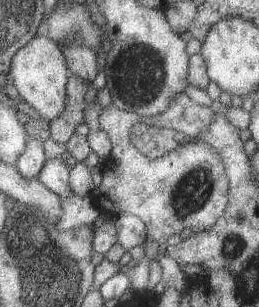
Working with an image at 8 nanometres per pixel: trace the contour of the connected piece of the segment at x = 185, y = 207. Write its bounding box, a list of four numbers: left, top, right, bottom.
[92,103,228,245]

